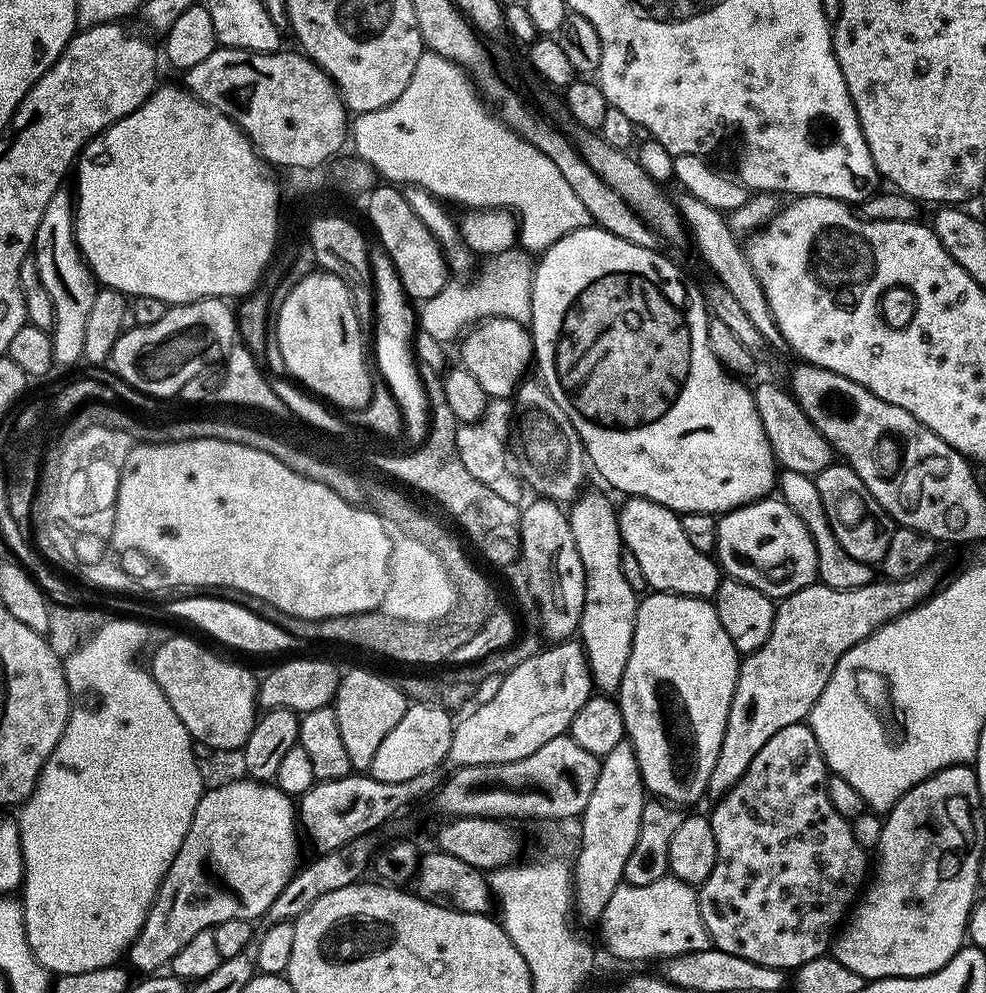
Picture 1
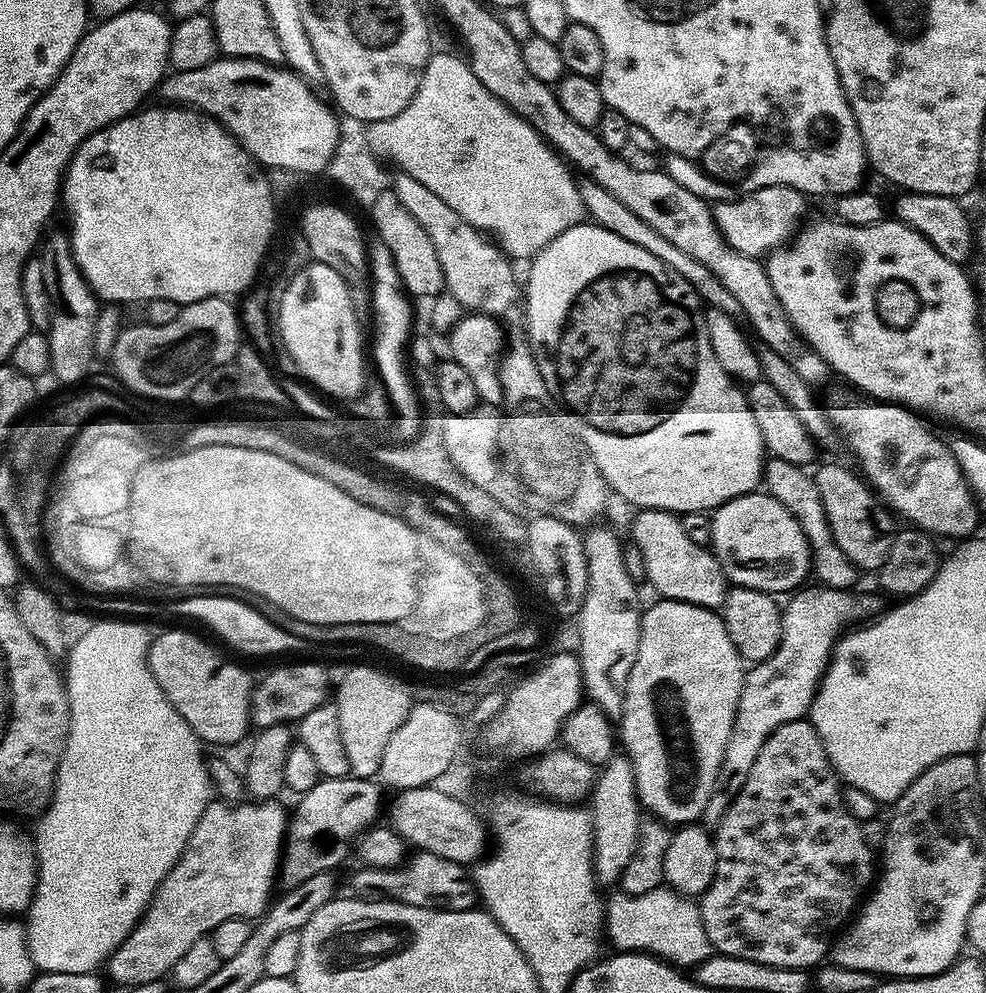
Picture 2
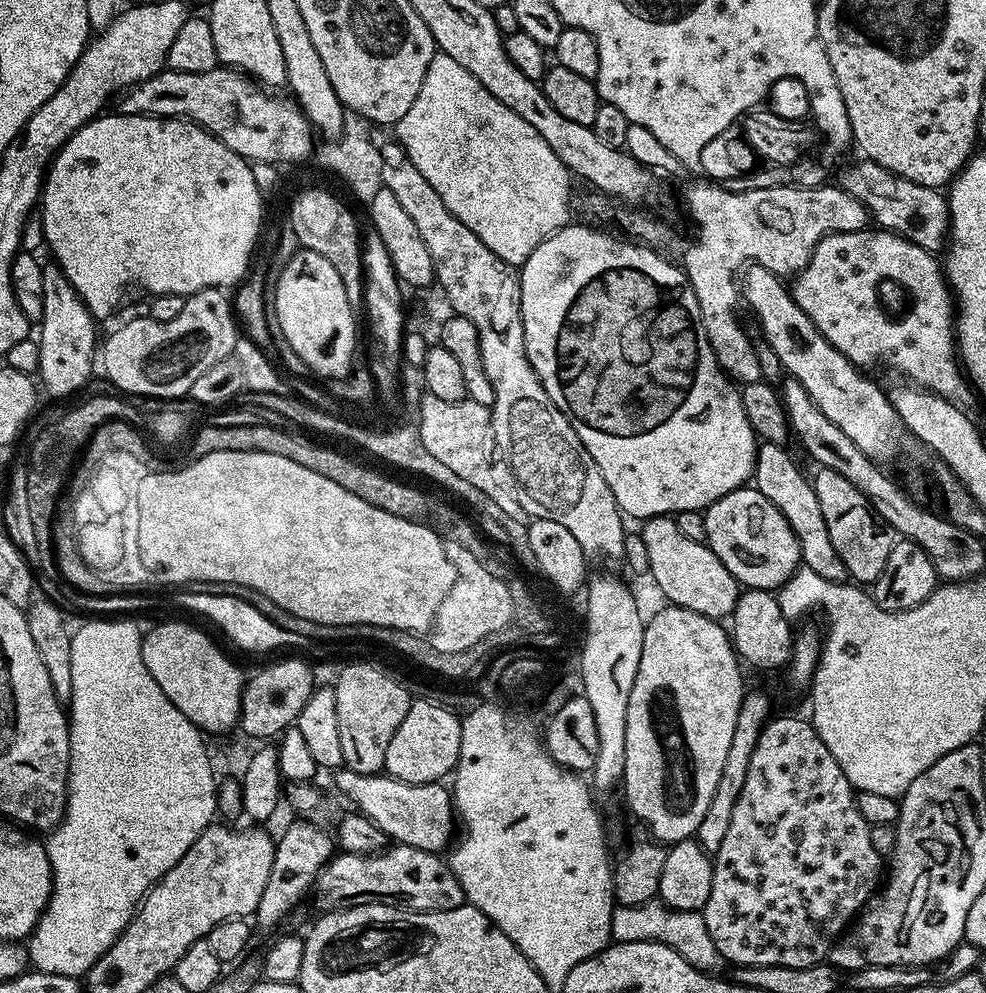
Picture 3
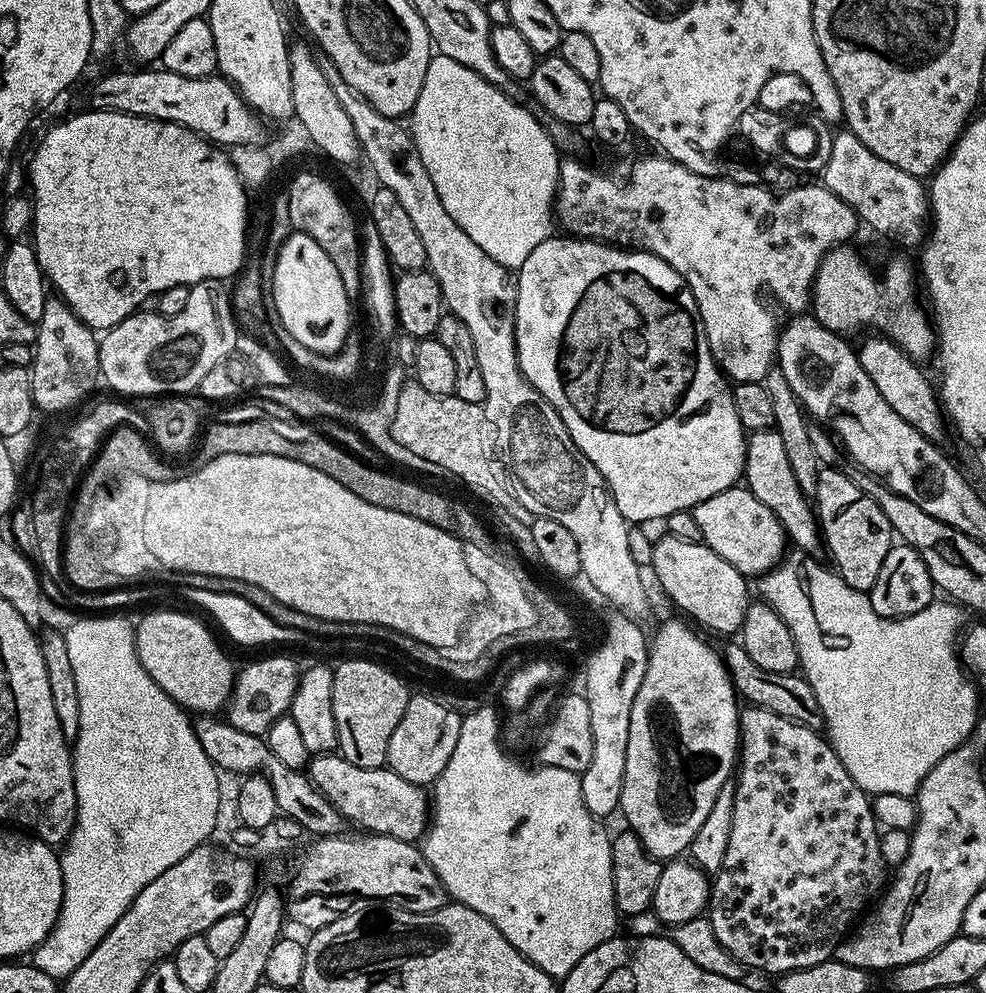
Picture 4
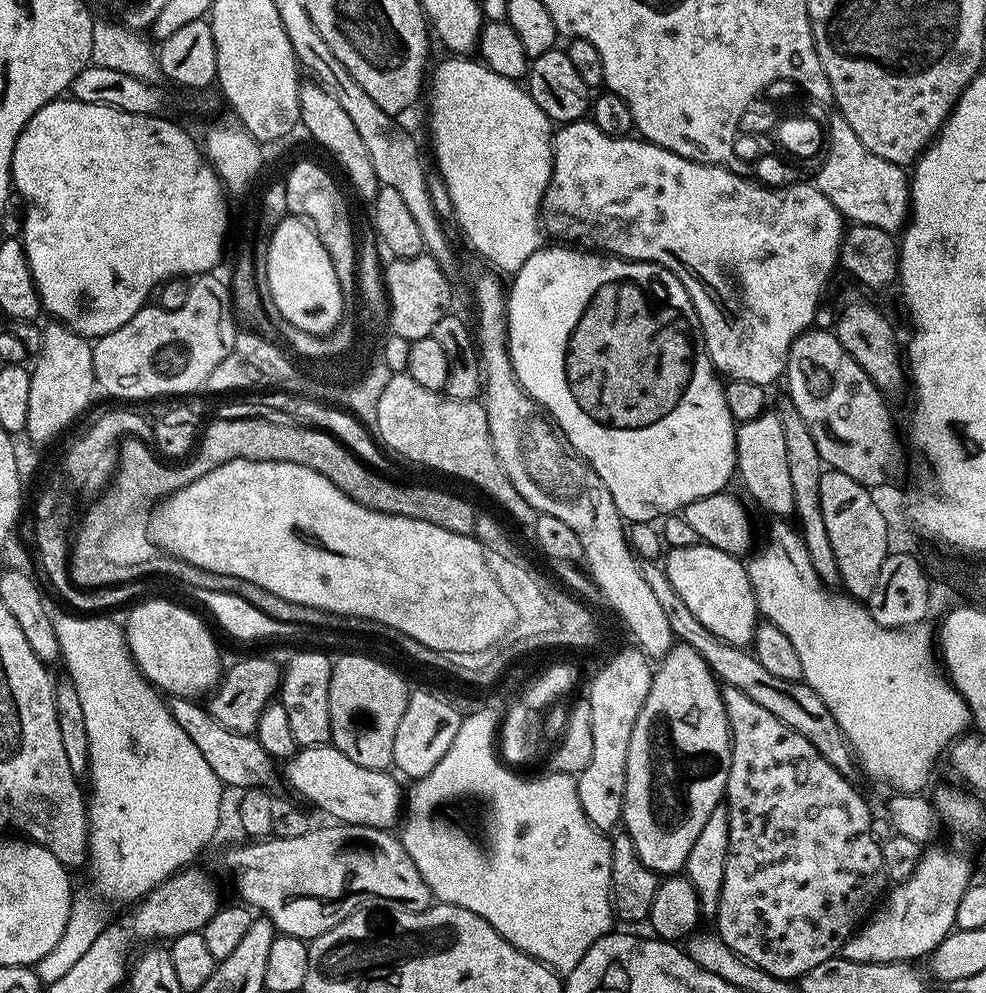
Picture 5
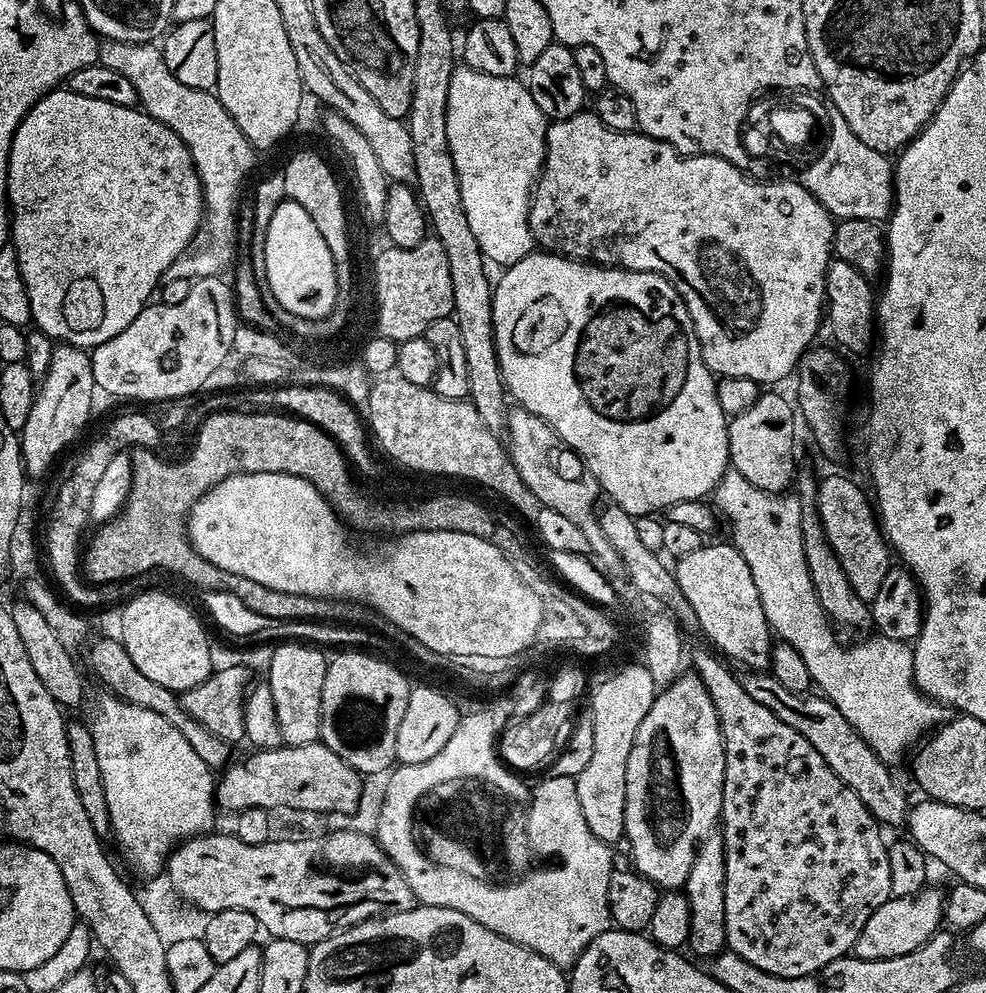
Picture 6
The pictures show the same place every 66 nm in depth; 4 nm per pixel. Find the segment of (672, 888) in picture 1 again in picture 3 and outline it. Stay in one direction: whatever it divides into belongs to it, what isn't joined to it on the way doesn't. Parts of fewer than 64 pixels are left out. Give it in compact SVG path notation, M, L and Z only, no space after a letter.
M663 902L639 904L638 906L616 906L612 910L612 940L616 942L638 942L653 940L659 944L670 946L690 966L699 972L711 973L722 964L718 946L714 946L714 938L710 938L710 930L706 930L706 922L700 912L683 912L674 910Z

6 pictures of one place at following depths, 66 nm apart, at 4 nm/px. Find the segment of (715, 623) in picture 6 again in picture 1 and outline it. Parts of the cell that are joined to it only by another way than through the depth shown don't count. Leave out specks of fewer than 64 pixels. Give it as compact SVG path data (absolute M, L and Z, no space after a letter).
M629 496L619 505L620 536L624 540L624 547L638 562L644 575L645 585L658 592L673 592L679 596L698 596L701 598L715 597L722 579L722 569L709 553L694 550L694 546L686 539L682 531L680 516L670 511L658 502L650 502L641 496Z

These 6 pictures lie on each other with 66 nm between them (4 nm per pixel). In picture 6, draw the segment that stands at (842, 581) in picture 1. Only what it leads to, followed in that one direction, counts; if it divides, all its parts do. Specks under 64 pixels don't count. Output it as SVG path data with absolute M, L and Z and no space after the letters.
M776 390L765 391L756 399L750 410L731 417L728 421L728 458L731 467L746 482L758 486L758 490L787 493L793 487L797 475L796 452L792 449L792 435L796 432L798 416L794 404Z

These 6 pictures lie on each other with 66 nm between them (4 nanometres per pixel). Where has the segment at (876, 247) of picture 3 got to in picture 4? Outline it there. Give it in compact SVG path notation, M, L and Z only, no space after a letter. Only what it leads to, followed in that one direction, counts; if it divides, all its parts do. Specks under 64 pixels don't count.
M841 246L826 253L818 266L810 308L816 321L832 332L849 334L856 327L875 330L893 340L911 360L924 362L935 353L938 341L933 321L916 297L916 288L918 292L917 273L906 261L890 261L884 268L884 277L879 280L852 246Z

